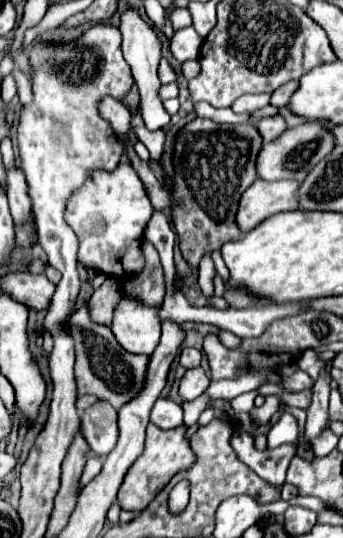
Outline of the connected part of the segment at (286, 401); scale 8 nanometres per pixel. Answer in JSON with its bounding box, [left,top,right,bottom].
[280,388,312,410]

